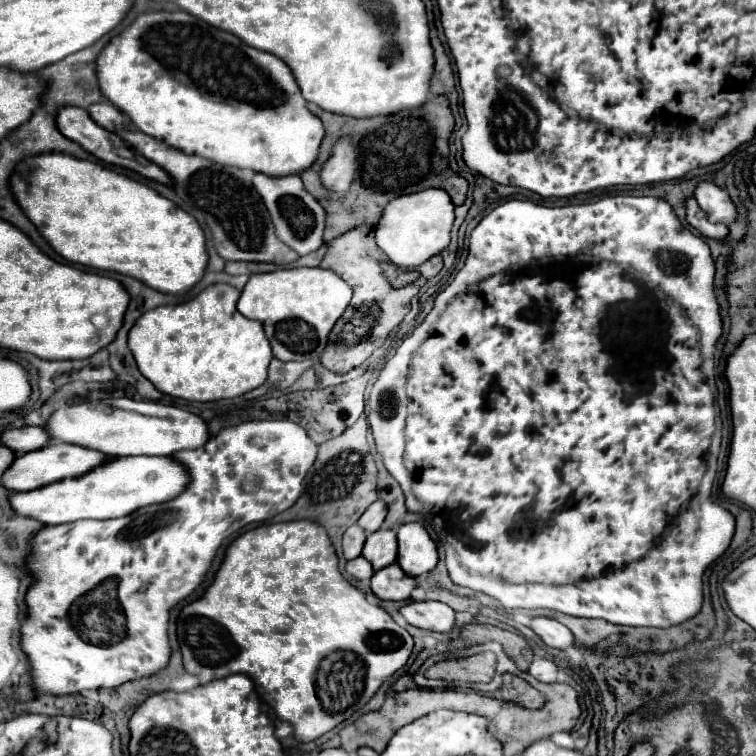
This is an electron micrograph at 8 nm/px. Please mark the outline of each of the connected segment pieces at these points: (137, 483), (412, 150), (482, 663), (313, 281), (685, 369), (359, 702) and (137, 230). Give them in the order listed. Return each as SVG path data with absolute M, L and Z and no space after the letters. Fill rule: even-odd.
M116 457L112 465L96 469L96 473L88 477L56 481L32 493L14 493L10 503L16 513L46 525L64 525L80 519L116 519L142 507L176 499L186 491L188 481L188 469L172 457Z
M432 97L420 109L410 109L406 113L396 113L388 117L380 115L372 119L354 119L346 115L328 113L314 103L308 103L308 109L322 119L326 127L326 137L320 147L320 159L300 177L308 193L312 193L312 197L316 197L316 201L320 201L320 205L326 209L326 231L324 231L326 241L338 237L338 231L352 229L356 223L360 223L360 219L356 221L354 215L382 215L386 207L384 197L400 197L400 195L418 193L422 189L438 187L450 195L456 207L464 203L468 183L464 177L456 175L448 165L448 153L450 153L448 139L454 129L454 117L446 97ZM344 137L350 137L352 145L360 149L362 165L358 167L350 191L334 193L322 185L320 171L322 165L326 163L326 155L330 155L336 141Z
M486 651L464 659L442 661L426 671L428 679L464 681L464 683L488 683L496 671L496 655Z
M320 267L278 269L272 273L252 275L240 295L238 311L264 325L272 353L280 361L304 361L322 355L328 333L352 299L350 285L334 271Z
M609 194L609 195L605 195L605 196L604 196L604 197L603 197L603 198L601 198L601 199L599 199L599 200L596 200L596 201L594 201L594 202L593 202L593 203L592 203L592 201L591 201L591 202L587 202L587 203L580 203L580 204L576 204L576 205L567 205L567 206L564 206L564 207L547 207L547 206L545 206L545 205L541 205L541 204L538 204L538 203L534 203L534 202L532 202L532 201L530 201L530 200L526 200L526 201L525 201L525 200L518 200L518 199L512 199L512 200L509 200L509 201L506 201L506 203L502 203L502 205L498 205L498 207L496 207L496 209L494 209L494 211L490 211L490 213L488 213L488 215L486 215L486 217L484 217L484 219L482 219L482 221L480 221L480 223L478 223L478 225L476 225L476 229L474 229L474 231L472 231L472 235L470 235L470 245L468 245L468 257L466 257L466 263L464 263L464 267L462 267L462 269L460 269L460 271L458 271L458 273L456 273L456 277L454 277L454 281L452 281L452 283L450 283L450 285L448 285L448 287L446 287L446 289L444 289L444 291L442 291L442 293L440 293L440 295L438 295L438 297L436 297L436 303L434 303L434 307L433 307L433 309L432 309L432 310L431 310L431 311L430 311L430 312L429 312L429 314L428 314L428 315L427 315L427 316L426 316L426 318L425 318L425 319L424 319L424 321L423 321L423 322L422 322L422 324L420 324L420 325L419 325L419 327L416 327L416 328L415 328L415 329L414 329L414 330L413 330L413 332L412 332L412 333L411 333L411 334L412 334L412 335L410 335L410 336L408 336L408 337L407 337L407 338L405 338L405 339L404 339L404 341L403 341L403 342L402 342L402 344L401 344L401 345L400 345L400 346L399 346L399 347L398 347L398 348L397 348L397 351L396 351L396 353L395 353L395 355L394 355L394 356L393 356L393 357L390 357L390 359L388 359L388 361L386 361L386 365L384 365L384 369L382 369L382 371L380 371L380 375L378 375L378 379L376 379L376 383L374 383L374 385L372 385L372 389L370 389L370 401L368 401L368 403L370 403L370 415L368 415L368 423L370 423L370 429L372 429L372 435L374 435L374 443L376 443L376 451L378 451L378 453L380 453L380 455L382 455L382 463L384 463L384 467L386 467L386 469L388 469L388 473L390 473L390 475L392 475L392 477L394 477L394 479L396 479L396 481L398 481L398 483L400 483L400 487L402 487L402 491L404 491L404 496L405 496L405 504L406 504L406 507L407 507L407 509L408 509L408 511L410 511L410 512L414 512L414 513L420 513L420 514L422 514L422 515L424 515L424 517L425 517L425 518L431 518L431 517L432 517L432 518L434 518L434 517L435 517L435 523L436 523L436 524L439 524L439 523L441 523L441 522L439 522L439 516L440 516L440 514L441 514L441 513L442 513L442 511L443 511L443 513L448 513L448 512L447 512L447 511L446 511L446 509L448 509L448 511L449 511L449 513L450 513L450 514L451 514L451 513L452 513L452 514L454 514L454 521L448 521L448 529L446 529L446 537L444 537L444 549L446 549L446 547L448 547L448 545L450 545L450 547L452 547L452 549L454 549L454 553L446 553L446 567L448 567L448 573L450 573L450 579L452 579L452 581L454 581L454 583L456 583L456 585L462 585L462 587L468 587L468 589L472 589L472 591L480 591L480 593L486 593L486 595L490 595L490 597L492 597L492 599L496 599L496 601L498 601L498 603L500 603L500 605L502 605L502 607L504 607L504 609L552 609L552 611L560 611L560 613L566 613L566 615L574 615L574 617L598 617L598 619L604 619L604 621L610 621L610 623L616 623L616 625L632 625L632 627L672 627L672 625L678 625L678 623L684 623L684 621L688 621L688 619L692 619L692 617L694 617L694 615L696 615L696 613L698 613L698 611L700 611L700 607L702 607L702 575L704 575L704 571L706 571L706 569L708 569L708 567L710 567L710 565L712 565L712 563L714 563L714 561L716 561L716 559L720 559L720 557L722 557L722 555L724 555L724 551L726 551L726 549L728 549L728 547L730 547L730 543L732 543L732 537L734 537L734 529L736 529L736 521L734 521L734 515L732 515L732 513L730 513L730 511L726 511L726 509L724 509L724 507L720 507L720 505L716 505L716 503L714 503L714 501L710 501L710 489L712 489L712 487L713 487L713 484L714 484L714 481L715 481L715 477L716 477L716 473L717 473L717 459L718 459L718 455L719 455L719 451L720 451L720 444L721 444L721 443L719 443L719 442L718 442L718 443L717 443L717 444L718 444L718 445L711 445L711 447L710 447L710 439L712 439L712 435L714 435L714 393L715 393L715 390L716 390L716 384L715 384L715 382L711 382L711 381L709 381L709 380L708 380L708 379L707 379L707 378L706 378L706 375L705 375L705 373L707 373L707 372L708 372L708 371L709 371L709 370L710 370L710 369L709 369L709 368L708 368L708 365L709 365L709 363L707 363L707 368L705 368L705 369L706 369L706 370L704 370L704 366L706 366L706 363L705 363L705 362L706 362L706 361L707 361L707 359L708 359L708 360L709 360L709 361L711 361L711 362L714 362L714 358L715 358L715 357L714 357L714 354L715 354L715 349L716 349L716 343L718 343L718 339L720 339L720 337L722 337L722 317L720 317L720 305L718 305L718 299L716 299L716 291L714 291L714 275L716 275L716 267L714 267L714 261L712 261L712 255L710 255L710 247L708 247L708 245L706 245L706 241L704 241L704 237L700 237L700 235L696 235L696 233L692 233L692 231L688 231L688 229L684 229L684 227L682 227L682 223L680 223L680 221L678 221L678 217L676 217L676 215L674 215L674 211L672 211L672 207L670 207L670 205L668 205L668 203L666 203L666 201L664 201L664 199L658 199L658 197L632 197L632 195L612 195L612 194ZM592 251L594 251L594 257L598 257L598 259L606 259L606 261L596 261L596 259L594 259L594 257L584 257L584 261L578 261L578 263L574 263L574 265L572 265L572 267L566 267L566 269L562 269L562 267L556 267L556 269L554 269L554 271L552 271L552 266L551 266L551 265L552 265L552 257L560 257L560 255L566 255L566 257L568 257L568 255L576 255L576 253L592 253ZM532 265L533 265L533 276L534 276L534 275L536 275L536 281L518 281L518 277L521 277L521 276L522 276L522 275L523 275L523 274L524 274L524 273L525 273L525 276L528 276L528 275L530 275L530 274L531 274L531 268L532 268ZM508 273L509 273L509 275L510 275L510 276L511 276L511 277L512 277L512 279L510 279L510 277L508 277L508 279L506 279L506 281L496 281L496 279L498 279L498 277L502 277L502 275L508 275ZM655 288L656 288L656 289L657 289L657 290L659 290L659 291L662 291L662 292L664 292L664 293L665 293L665 294L663 294L663 293L660 293L660 294L659 294L659 295L658 295L658 296L657 296L657 297L658 297L658 299L659 299L659 301L660 301L660 303L661 303L661 306L662 306L662 308L663 308L663 310L664 310L664 311L665 311L665 312L666 312L666 315L667 315L667 316L668 316L668 318L669 318L669 320L670 320L670 327L669 327L669 329L668 329L668 342L667 342L667 345L666 345L666 349L667 349L667 352L668 352L668 353L669 353L669 354L670 354L670 356L671 356L671 357L672 357L672 362L671 362L671 364L670 364L670 366L669 366L669 367L668 367L668 371L666 371L666 375L664 375L664 381L662 381L662 387L664 387L664 389L668 389L668 391L666 391L666 393L632 393L632 387L630 387L630 385L628 385L628 383L622 383L622 381L620 381L620 379L618 379L618 377L616 377L616 373L614 373L614 369L612 369L612 365L610 365L610 361L608 361L608 359L610 359L610 357L608 357L608 355L606 355L606 353L604 353L604 343L603 343L603 340L602 340L602 338L601 338L601 337L600 337L600 333L598 333L598 323L600 323L600 319L598 319L598 313L600 313L600 311L602 311L602 309L604 309L604 307L606 307L606 305L612 305L612 304L614 304L614 303L617 303L617 302L620 302L620 301L624 301L624 299L636 299L636 300L635 300L635 301L648 301L648 345L644 345L644 349L640 349L640 345L624 345L624 341L620 341L620 337L616 337L616 329L612 329L612 337L614 337L614 345L620 345L620 363L622 363L622 365L620 365L620 367L622 367L622 369L636 369L636 373L632 373L632 383L634 383L634 385L636 385L636 387L638 387L638 389L640 389L640 391L644 391L644 369L648 369L648 362L649 362L649 361L652 361L652 364L651 364L651 365L652 365L652 367L659 367L659 366L661 366L661 365L662 365L662 364L661 364L661 362L660 362L660 360L659 360L659 359L660 359L660 358L658 358L658 357L657 357L657 358L654 358L654 357L653 357L653 356L651 356L651 359L649 359L649 358L648 358L648 354L653 354L653 355L655 355L655 353L656 353L656 352L657 352L657 351L655 351L655 350L654 350L654 347L652 347L652 346L651 346L651 345L652 345L652 344L650 344L650 343L652 343L652 342L655 342L655 335L657 335L657 328L659 328L659 330L664 330L664 329L660 329L660 328L664 328L664 326L662 326L662 325L664 325L664 318L663 318L663 317L662 317L662 316L661 316L661 315L660 315L660 314L659 314L659 316L658 316L658 312L657 312L657 309L658 309L658 307L656 307L656 308L655 308L655 302L654 302L654 298L651 298L651 296L650 296L650 295L649 295L649 296L648 296L648 295L647 295L647 293L648 293L648 290L649 290L649 291L650 291L650 292L651 292L651 291L652 291L652 292L654 292L654 291L655 291ZM454 501L460 501L460 503L461 503L461 505L462 505L462 506L464 506L464 507L460 507L460 510L458 510L458 509L452 509L452 503L454 503ZM674 517L676 517L676 523L674 523L674 525L672 525L672 529L670 529L670 531L668 531L668 533L666 533L666 535L664 535L664 537L662 537L662 539L660 539L660 541L658 541L658 543L656 543L656 545L654 545L654 541L656 541L656 539L658 539L658 537L660 537L660 535L662 535L662 533L664 533L664 529L666 529L666 525L668 525L668 523L670 523L670 521L672 521L672 519L674 519Z
M288 521L288 523L272 523L272 525L260 525L256 529L250 529L246 533L242 533L240 537L236 537L224 555L224 561L220 563L220 569L214 575L214 581L208 585L208 589L204 591L204 595L188 605L182 607L178 621L176 621L176 633L178 633L178 645L182 651L182 661L184 661L184 669L192 675L196 675L200 679L200 683L210 683L214 679L222 679L224 673L244 673L248 675L254 685L256 691L260 695L262 701L266 701L276 717L280 721L288 721L294 727L294 739L302 741L302 743L310 743L314 739L318 739L320 735L332 731L340 721L346 721L352 713L356 713L360 707L364 707L372 695L378 691L378 687L382 685L384 679L392 677L396 671L400 671L414 649L414 641L408 635L408 631L404 627L400 627L398 623L394 623L394 619L376 605L370 605L364 597L362 591L358 591L354 585L350 585L342 573L338 571L338 557L336 551L326 535L326 531L312 521Z
M36 155L18 165L12 191L40 235L70 263L136 277L178 297L192 291L206 271L208 249L198 221L144 183L102 165L72 155Z

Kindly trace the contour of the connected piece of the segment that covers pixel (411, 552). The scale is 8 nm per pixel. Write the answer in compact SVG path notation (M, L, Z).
M408 523L398 529L398 565L410 577L430 573L438 563L438 551L428 531L420 523Z

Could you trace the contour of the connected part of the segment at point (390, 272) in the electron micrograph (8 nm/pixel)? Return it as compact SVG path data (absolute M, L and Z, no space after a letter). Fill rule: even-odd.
M382 263L381 267L382 271L384 271L384 277L388 279L388 283L390 283L392 287L410 285L410 283L414 283L414 281L420 277L418 271L404 271L404 269L398 269L398 267L392 265L392 263Z

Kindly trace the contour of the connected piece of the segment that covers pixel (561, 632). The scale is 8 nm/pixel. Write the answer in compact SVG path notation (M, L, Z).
M534 617L530 621L530 627L534 629L534 633L548 645L554 649L568 649L574 647L574 637L572 633L558 621L554 619L546 619L546 617Z

